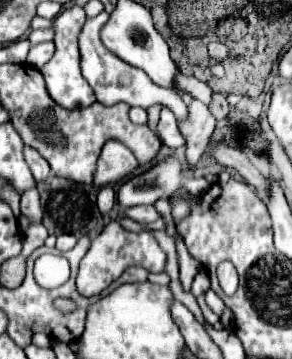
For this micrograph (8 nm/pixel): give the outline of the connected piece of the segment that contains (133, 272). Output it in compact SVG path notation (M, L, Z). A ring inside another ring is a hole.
M130 266L128 270L124 270L124 274L108 288L108 290L104 290L102 294L108 294L108 292L112 292L114 288L118 288L118 284L126 284L126 282L146 282L146 278L148 278L148 270L146 268L138 268L138 266Z

